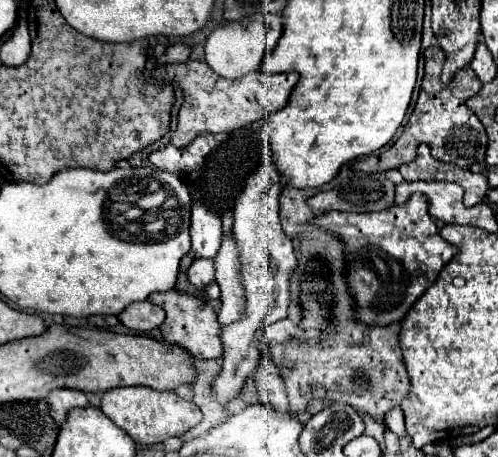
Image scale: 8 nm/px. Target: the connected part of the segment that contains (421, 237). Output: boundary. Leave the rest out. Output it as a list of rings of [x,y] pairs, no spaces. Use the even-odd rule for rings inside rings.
[[[416,193],[408,203],[386,211],[330,211],[316,217],[316,225],[334,231],[346,241],[348,283],[356,299],[356,313],[364,323],[392,325],[402,321],[428,285],[436,281],[440,269],[454,257],[456,247],[440,237],[428,207],[428,199]]]

